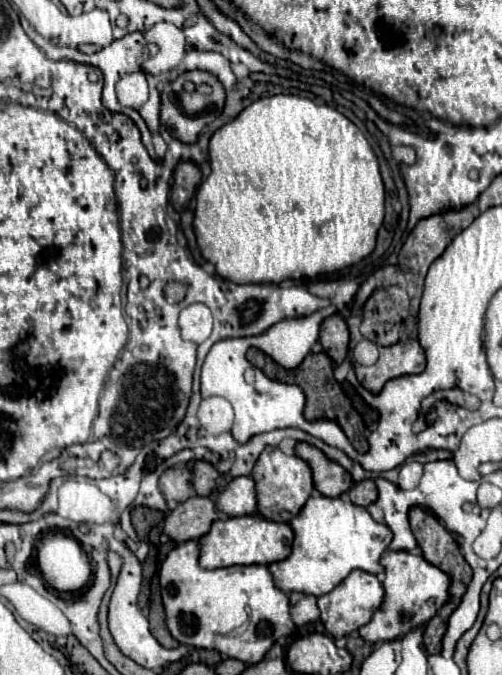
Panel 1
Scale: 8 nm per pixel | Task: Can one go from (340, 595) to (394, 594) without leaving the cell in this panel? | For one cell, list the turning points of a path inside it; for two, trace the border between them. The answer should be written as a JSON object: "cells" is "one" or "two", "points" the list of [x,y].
{"cells":"two","points":[[358,631],[362,625],[367,624],[371,620],[375,610],[382,604],[384,588],[381,578]]}

